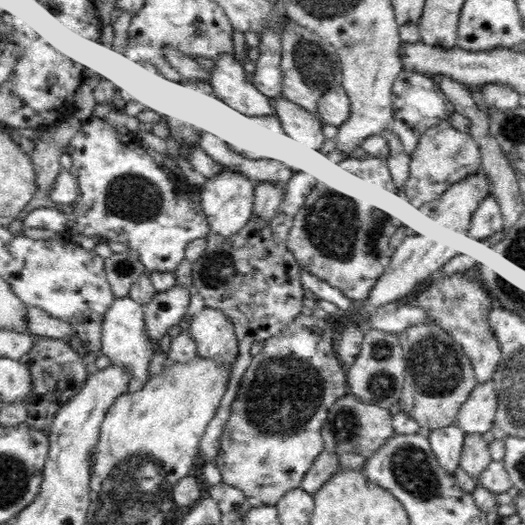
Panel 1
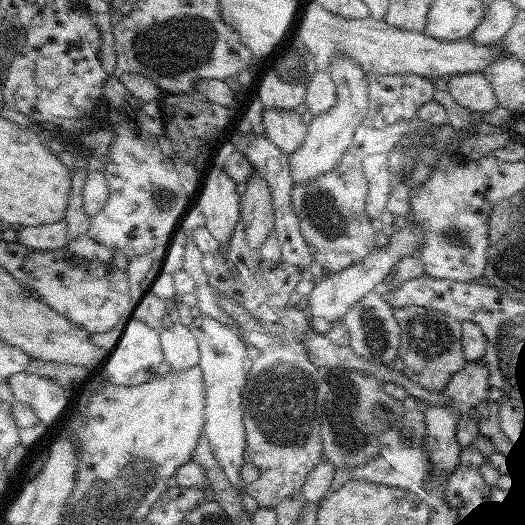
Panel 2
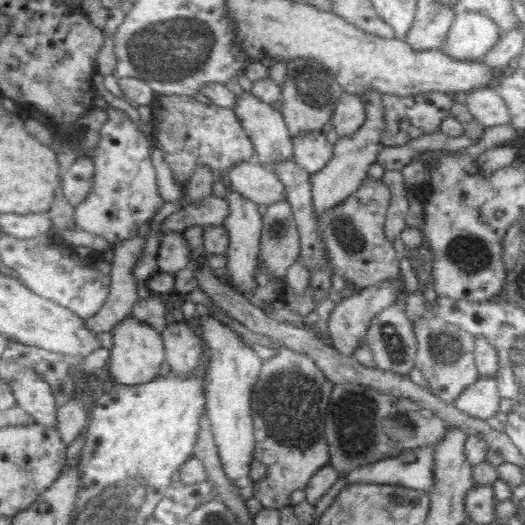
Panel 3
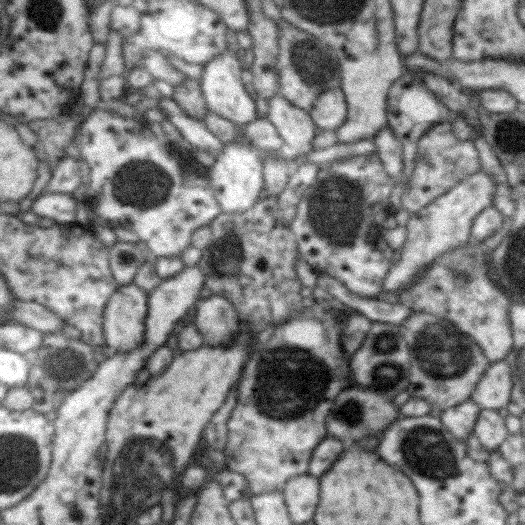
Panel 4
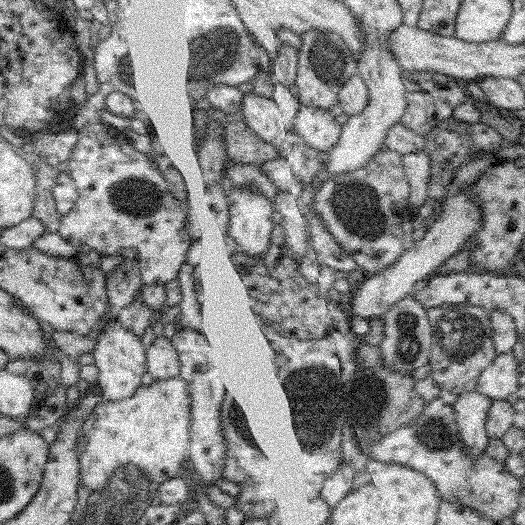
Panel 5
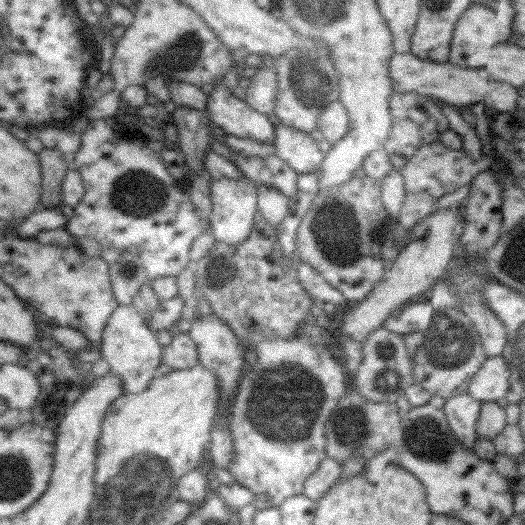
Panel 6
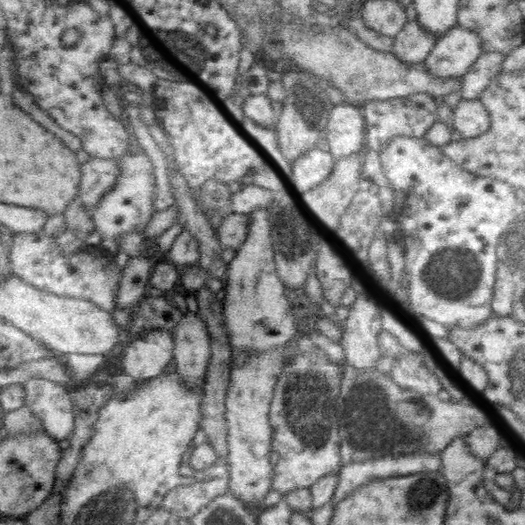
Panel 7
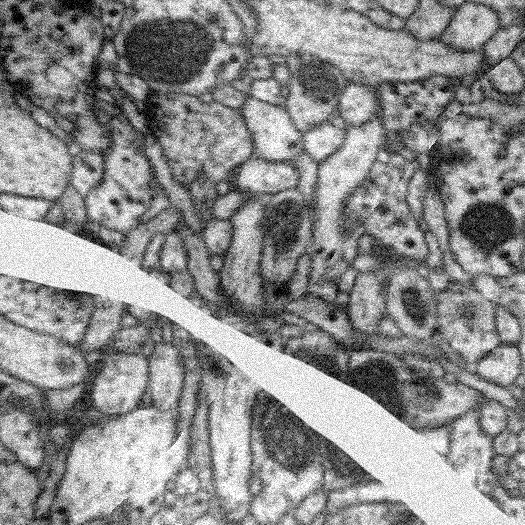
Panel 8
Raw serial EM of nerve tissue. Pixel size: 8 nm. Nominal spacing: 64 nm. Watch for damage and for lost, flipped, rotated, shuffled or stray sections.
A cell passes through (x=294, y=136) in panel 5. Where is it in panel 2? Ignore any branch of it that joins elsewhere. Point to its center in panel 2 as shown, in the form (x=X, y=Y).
(x=275, y=165)

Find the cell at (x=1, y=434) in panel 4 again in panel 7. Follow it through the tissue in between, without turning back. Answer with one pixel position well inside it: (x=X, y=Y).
(x=25, y=467)

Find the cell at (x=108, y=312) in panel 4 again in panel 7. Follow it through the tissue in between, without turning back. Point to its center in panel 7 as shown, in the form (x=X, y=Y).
(x=148, y=357)

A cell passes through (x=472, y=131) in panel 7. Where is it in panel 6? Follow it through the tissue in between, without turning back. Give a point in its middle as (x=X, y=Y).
(x=500, y=97)

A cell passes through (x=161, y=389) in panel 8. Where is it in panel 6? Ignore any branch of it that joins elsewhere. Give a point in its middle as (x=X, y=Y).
(x=182, y=353)

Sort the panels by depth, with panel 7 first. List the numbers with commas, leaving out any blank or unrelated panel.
7, 8, 3, 2, 5, 6, 1, 4

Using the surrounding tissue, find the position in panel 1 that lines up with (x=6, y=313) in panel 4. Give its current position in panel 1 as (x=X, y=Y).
(x=3, y=318)

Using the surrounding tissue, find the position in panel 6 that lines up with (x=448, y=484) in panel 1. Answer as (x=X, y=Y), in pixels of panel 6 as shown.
(x=465, y=448)

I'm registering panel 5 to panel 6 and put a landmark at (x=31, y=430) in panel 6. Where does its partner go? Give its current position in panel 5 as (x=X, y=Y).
(x=21, y=435)

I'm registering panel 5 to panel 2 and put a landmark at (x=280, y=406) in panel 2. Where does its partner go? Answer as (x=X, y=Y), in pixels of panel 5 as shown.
(x=305, y=415)

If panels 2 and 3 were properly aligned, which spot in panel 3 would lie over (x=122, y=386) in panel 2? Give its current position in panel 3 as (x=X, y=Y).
(x=127, y=384)

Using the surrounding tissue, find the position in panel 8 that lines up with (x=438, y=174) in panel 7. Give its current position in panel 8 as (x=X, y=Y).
(x=471, y=129)

